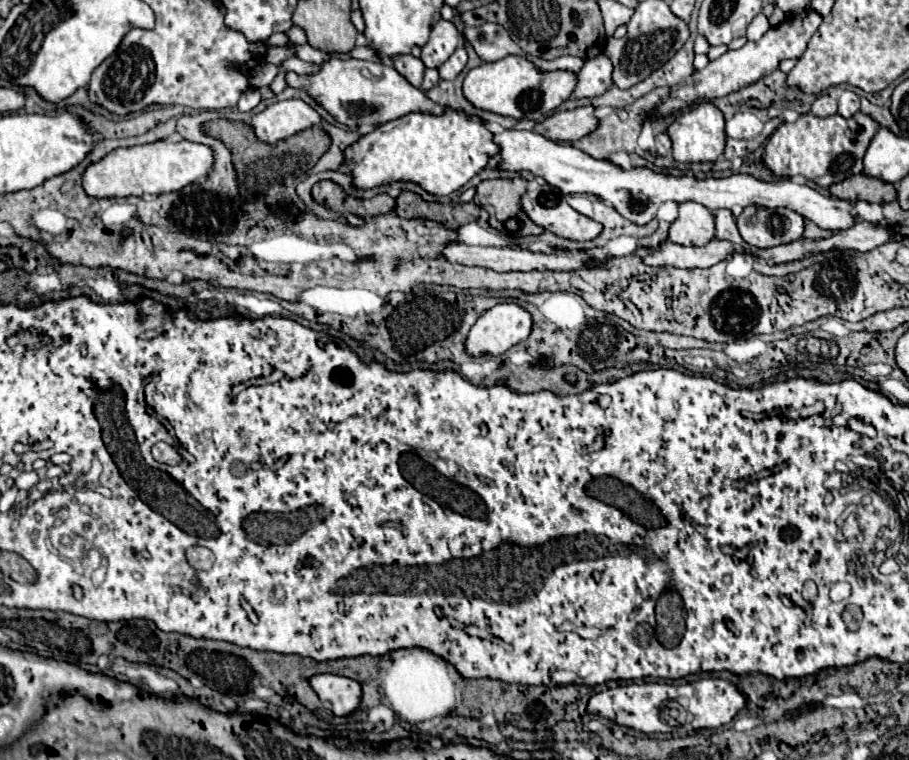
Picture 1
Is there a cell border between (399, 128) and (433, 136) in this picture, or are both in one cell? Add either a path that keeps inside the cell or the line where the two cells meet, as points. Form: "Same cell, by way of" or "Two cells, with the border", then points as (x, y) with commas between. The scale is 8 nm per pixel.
Same cell, by way of (416, 135)

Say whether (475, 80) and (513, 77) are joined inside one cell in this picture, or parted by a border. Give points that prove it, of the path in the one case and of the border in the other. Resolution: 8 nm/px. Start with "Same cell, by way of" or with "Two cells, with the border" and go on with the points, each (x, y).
Same cell, by way of (476, 77)

